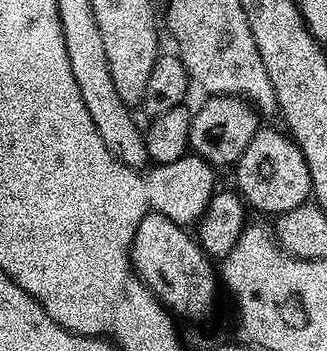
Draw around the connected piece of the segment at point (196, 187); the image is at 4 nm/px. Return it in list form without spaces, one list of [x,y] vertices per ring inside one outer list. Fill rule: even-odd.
[[[194,154],[182,156],[175,162],[135,169],[135,180],[141,181],[143,212],[146,215],[151,211],[164,214],[170,221],[186,228],[196,225],[216,191],[215,172],[211,164]]]

